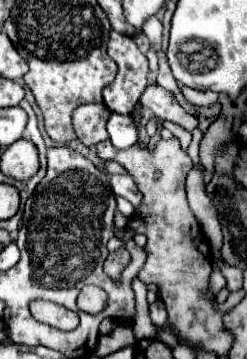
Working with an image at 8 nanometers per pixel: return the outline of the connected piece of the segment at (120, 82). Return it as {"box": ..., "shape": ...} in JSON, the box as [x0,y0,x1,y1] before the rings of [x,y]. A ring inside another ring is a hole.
{"box":[103,31,147,115],"shape":[[[111,31],[107,47],[109,57],[119,67],[119,73],[115,81],[103,89],[103,99],[113,113],[129,115],[147,87],[147,57],[139,51],[131,37],[125,37],[117,31]]]}

